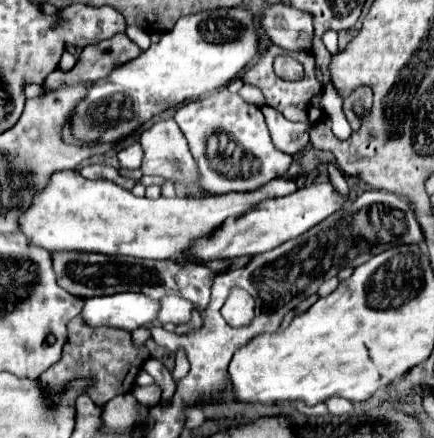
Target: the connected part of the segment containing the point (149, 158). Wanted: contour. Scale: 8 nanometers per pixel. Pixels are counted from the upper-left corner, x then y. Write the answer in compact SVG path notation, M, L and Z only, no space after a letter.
M159 120L159 122L151 124L147 130L141 132L139 144L143 146L143 152L145 152L143 164L141 164L143 174L161 176L161 178L173 182L177 192L183 194L185 198L207 198L211 194L205 188L201 188L201 184L199 184L201 174L197 172L197 162L195 162L193 154L189 152L187 140L185 140L183 132L177 128L175 120Z

